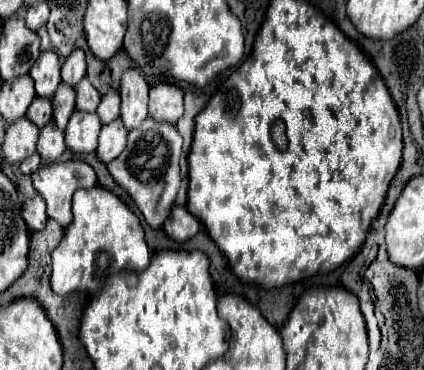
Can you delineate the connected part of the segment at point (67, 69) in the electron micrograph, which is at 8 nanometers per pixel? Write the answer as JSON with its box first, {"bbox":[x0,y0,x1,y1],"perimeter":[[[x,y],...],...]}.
{"bbox":[62,49,86,85],"perimeter":[[[74,49],[66,61],[62,63],[62,83],[66,85],[76,85],[82,77],[86,75],[86,61],[84,61],[84,51]]]}

